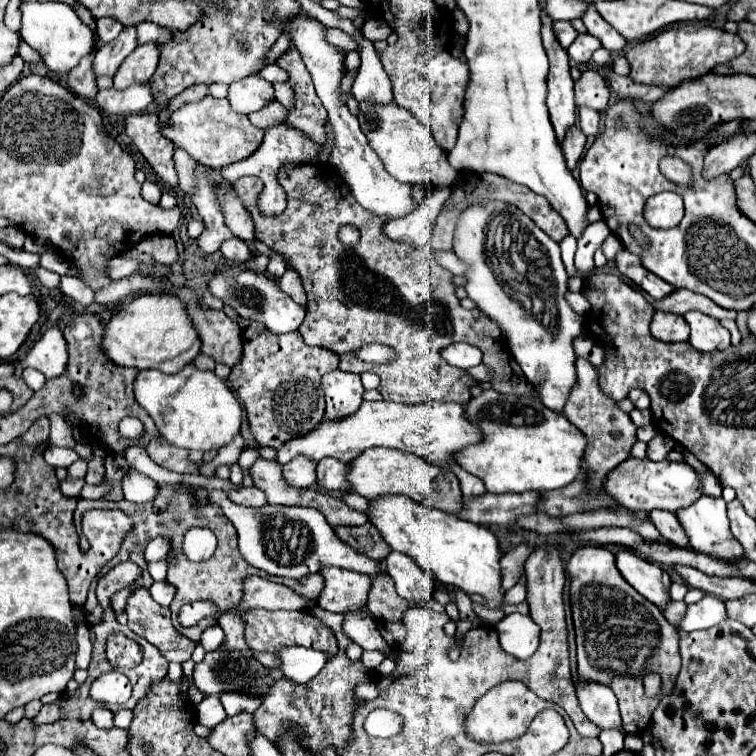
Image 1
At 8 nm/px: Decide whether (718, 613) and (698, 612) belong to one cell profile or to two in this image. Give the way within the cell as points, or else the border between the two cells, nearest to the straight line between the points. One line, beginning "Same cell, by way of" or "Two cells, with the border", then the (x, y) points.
Same cell, by way of (708, 615)

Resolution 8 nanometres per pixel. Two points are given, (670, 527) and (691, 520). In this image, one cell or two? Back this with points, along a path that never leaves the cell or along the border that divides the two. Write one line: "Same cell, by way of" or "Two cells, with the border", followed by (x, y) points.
Two cells, with the border (676, 512), (677, 517), (680, 519), (681, 525), (685, 528), (686, 534), (689, 536), (689, 541), (693, 546), (693, 550)

